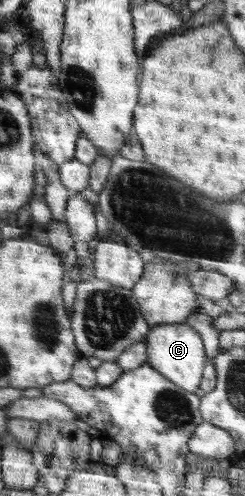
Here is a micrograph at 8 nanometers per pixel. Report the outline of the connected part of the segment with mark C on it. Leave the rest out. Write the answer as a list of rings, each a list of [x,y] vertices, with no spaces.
[[[172,323],[153,325],[145,338],[147,363],[158,370],[160,374],[176,383],[184,390],[196,392],[202,380],[202,368],[204,368],[204,348],[200,334],[188,323]]]

